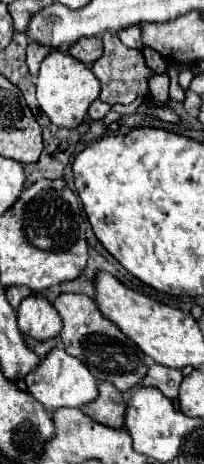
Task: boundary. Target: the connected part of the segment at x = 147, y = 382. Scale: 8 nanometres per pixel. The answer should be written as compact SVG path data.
M154 364L154 366L150 366L146 378L142 380L142 386L156 386L166 398L176 398L180 382L182 382L180 370Z

